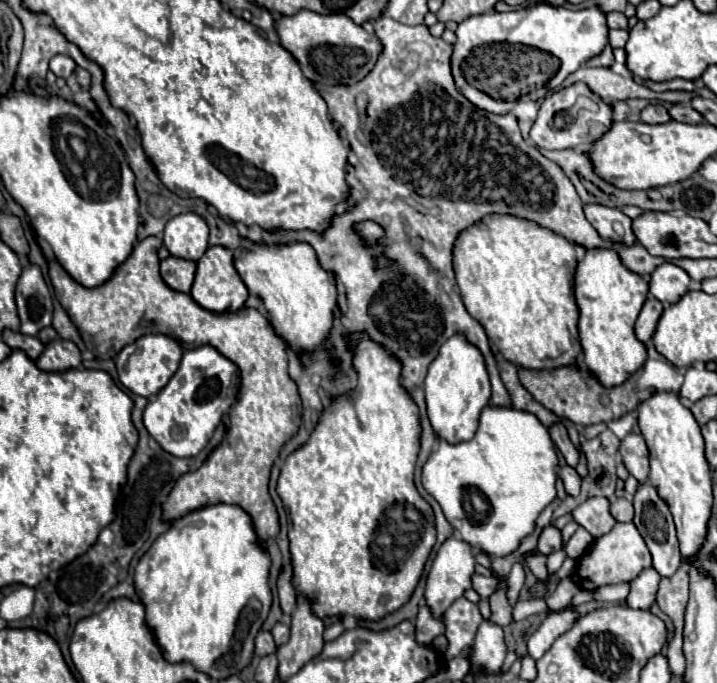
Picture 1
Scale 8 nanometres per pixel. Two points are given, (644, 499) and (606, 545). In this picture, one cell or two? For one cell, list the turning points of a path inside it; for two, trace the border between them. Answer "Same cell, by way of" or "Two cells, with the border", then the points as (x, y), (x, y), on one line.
Two cells, with the border (633, 522), (650, 550), (652, 566)

